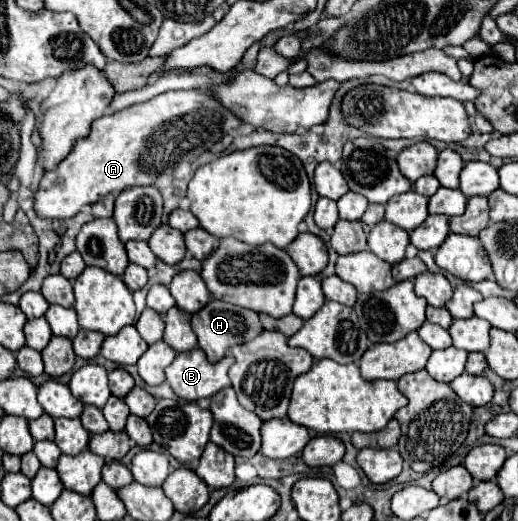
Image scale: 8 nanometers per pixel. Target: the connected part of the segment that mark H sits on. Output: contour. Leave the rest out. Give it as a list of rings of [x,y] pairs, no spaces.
[[[214,299],[208,307],[204,307],[202,311],[192,315],[192,329],[198,337],[200,349],[204,349],[208,361],[214,363],[214,361],[220,361],[226,355],[228,347],[254,339],[262,331],[262,325],[260,325],[258,313],[244,309],[244,307],[236,307],[236,305],[226,303],[226,301]]]

